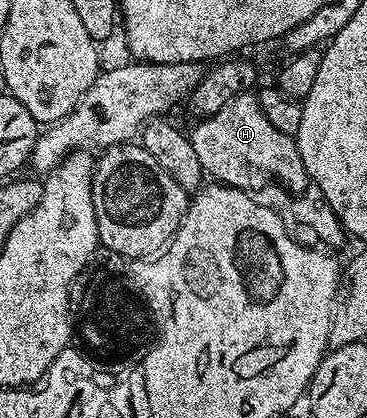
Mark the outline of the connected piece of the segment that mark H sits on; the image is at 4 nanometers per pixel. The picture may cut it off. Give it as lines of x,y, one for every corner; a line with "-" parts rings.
257,94
236,97
236,101
224,105
220,113
198,121
194,128
189,128
188,134
203,172
211,180
245,191
267,205
283,203
285,218
291,224
299,223
315,239
311,240
323,248
334,249
330,247
338,247
348,239
346,228
336,217
332,205
328,205
320,185
310,182
295,136
280,133
276,125
264,117

